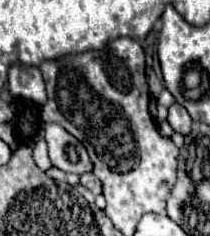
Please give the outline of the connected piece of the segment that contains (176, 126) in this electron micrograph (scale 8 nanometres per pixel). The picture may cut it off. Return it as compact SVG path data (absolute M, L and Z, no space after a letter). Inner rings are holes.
M177 103L169 107L169 117L167 117L167 121L169 121L169 125L173 127L173 131L179 133L179 135L189 135L191 129L193 129L193 119L191 119L189 113L185 111L185 107L177 107Z

